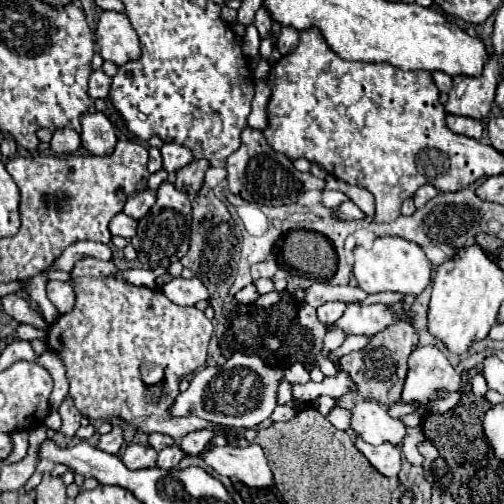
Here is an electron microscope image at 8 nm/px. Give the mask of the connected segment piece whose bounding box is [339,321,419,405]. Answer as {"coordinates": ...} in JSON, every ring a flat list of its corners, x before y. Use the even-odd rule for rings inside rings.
{"coordinates":[[399,321,391,327,387,327,383,333,375,335,367,343,367,365,365,365,365,351,353,351,339,359,339,367,349,373,353,383,357,385,355,393,359,393,361,399,373,399,385,405,393,405,401,397,401,389,407,375,407,359,411,351,417,347,417,333,411,323]]}

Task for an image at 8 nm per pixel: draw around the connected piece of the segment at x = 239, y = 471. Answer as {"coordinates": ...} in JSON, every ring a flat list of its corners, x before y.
{"coordinates":[[259,445,213,447,209,451,203,451,201,457,219,475,229,477,231,481,241,481,251,489,263,489,275,485,273,473]]}

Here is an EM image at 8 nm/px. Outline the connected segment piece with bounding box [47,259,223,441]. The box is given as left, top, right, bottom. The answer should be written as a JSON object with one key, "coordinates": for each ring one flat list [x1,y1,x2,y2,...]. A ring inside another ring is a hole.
{"coordinates":[[85,259,75,265,77,303,67,315,61,315,47,333,47,345,57,351,67,367,69,395,75,399,81,415,89,419,121,417,143,433,163,433,181,441,195,429,223,429,199,417,171,417,169,405,179,395,179,379,195,373,205,365,207,343,213,325,203,311,195,307,179,307,161,291,135,287,113,277,113,261],[143,363,163,365,163,395,149,401,147,385,139,375]]}

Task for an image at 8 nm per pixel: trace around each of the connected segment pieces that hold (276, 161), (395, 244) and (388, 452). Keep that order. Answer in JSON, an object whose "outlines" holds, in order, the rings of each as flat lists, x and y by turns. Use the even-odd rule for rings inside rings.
{"outlines":[[[245,127,241,133,241,147,227,157,227,183,229,191,243,197,245,201,259,205,291,205,297,197,309,189,323,189,325,181,313,177,311,173,301,173,293,167,291,159,269,147,259,129]],[[377,237,371,249,357,245,353,257,353,275,365,293,399,291,405,295,419,295,431,281,431,263,423,249,401,237]],[[353,435,353,443,381,475,397,477,397,473,401,469,401,449,399,447,395,447,391,443,383,443,383,445,375,447,365,441,359,441,359,437,355,437,355,435]]]}

